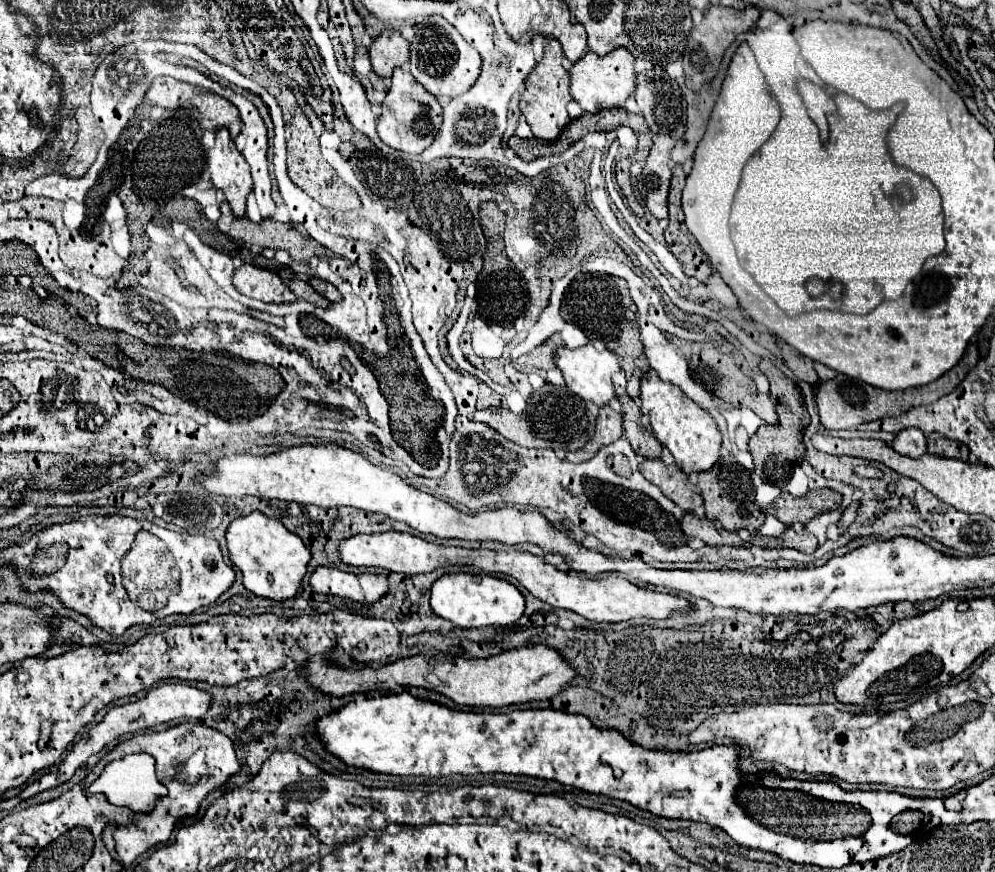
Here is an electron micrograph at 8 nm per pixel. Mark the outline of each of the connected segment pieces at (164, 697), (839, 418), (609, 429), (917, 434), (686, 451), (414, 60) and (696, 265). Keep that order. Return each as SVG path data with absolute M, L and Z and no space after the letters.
M169 683L169 685L159 685L155 689L151 689L143 699L135 701L135 703L127 703L127 705L119 705L119 707L113 707L105 719L101 723L97 723L95 727L91 727L91 731L87 733L87 737L83 737L79 743L75 743L73 751L65 757L65 761L57 767L57 775L43 775L41 779L37 779L35 783L31 783L25 791L21 791L17 795L19 801L23 799L29 799L45 789L51 789L55 785L61 785L65 781L69 781L75 771L91 757L91 755L97 755L107 743L127 735L127 733L135 733L139 729L147 729L147 727L155 727L155 725L161 725L161 723L169 723L173 719L199 719L203 717L211 707L211 693L207 691L201 691L197 687L191 687L191 685L183 685L183 683Z
M969 345L965 355L961 357L961 361L947 371L943 377L927 383L925 387L915 387L915 389L905 389L905 391L885 391L885 389L877 389L873 385L867 385L863 381L851 379L847 375L837 375L835 379L827 379L821 381L815 393L815 401L819 407L819 419L821 425L825 429L855 429L857 425L865 423L865 421L877 421L883 417L895 417L899 413L905 413L907 409L915 407L915 405L923 405L923 403L933 403L937 399L941 399L943 395L951 393L959 381L963 381L963 377L975 367L975 363L979 361L979 351L975 345Z
M603 405L603 407L599 407L595 435L587 441L587 445L583 449L569 451L567 461L569 463L583 463L583 461L591 459L603 445L609 445L609 443L617 441L621 435L623 435L621 415L615 409L611 409L609 405Z
M901 429L895 435L891 447L901 455L921 457L927 451L927 441L925 441L925 435L921 429Z
M647 371L641 381L641 411L649 415L653 435L659 439L661 445L665 445L671 455L675 457L675 463L681 467L683 473L699 473L707 471L717 459L719 459L719 447L721 447L721 433L717 429L717 423L713 417L701 409L695 401L691 401L677 385L665 383L657 377L655 371Z
M431 15L425 17L423 23L417 23L415 27L415 39L411 41L411 75L435 97L457 97L461 93L465 93L479 77L481 73L481 57L479 53L457 33L457 29L441 15Z
M681 165L673 167L671 177L671 189L669 189L669 225L665 229L665 241L671 253L677 257L677 261L683 267L685 275L697 277L701 283L707 283L707 277L711 273L711 263L707 255L701 251L695 237L687 231L683 223L683 211L681 211L681 191L685 185L685 173Z

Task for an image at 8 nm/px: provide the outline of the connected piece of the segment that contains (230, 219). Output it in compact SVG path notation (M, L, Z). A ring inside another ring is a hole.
M227 201L221 203L221 217L217 221L217 227L239 245L283 249L295 261L309 261L313 257L313 247L323 247L315 239L297 231L291 223L279 223L275 219L253 223L249 217L235 217Z

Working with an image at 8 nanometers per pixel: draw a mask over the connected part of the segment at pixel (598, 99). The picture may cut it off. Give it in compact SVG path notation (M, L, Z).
M619 47L607 53L605 57L599 57L591 51L587 51L577 63L571 65L569 75L571 75L571 97L583 107L587 113L597 113L607 107L623 107L625 99L633 93L635 89L635 71L633 71L633 61L635 57Z

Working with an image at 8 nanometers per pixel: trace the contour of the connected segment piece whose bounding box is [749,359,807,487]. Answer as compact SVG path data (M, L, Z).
M763 359L759 368L770 383L769 394L773 403L775 403L777 413L779 413L779 421L775 425L761 425L749 441L749 449L751 449L751 455L753 455L753 463L755 463L755 473L767 483L773 483L777 487L785 487L787 481L791 479L793 469L801 464L805 455L801 431L807 423L807 411L805 411L799 387L791 379L787 379L787 376L775 367L769 359Z

